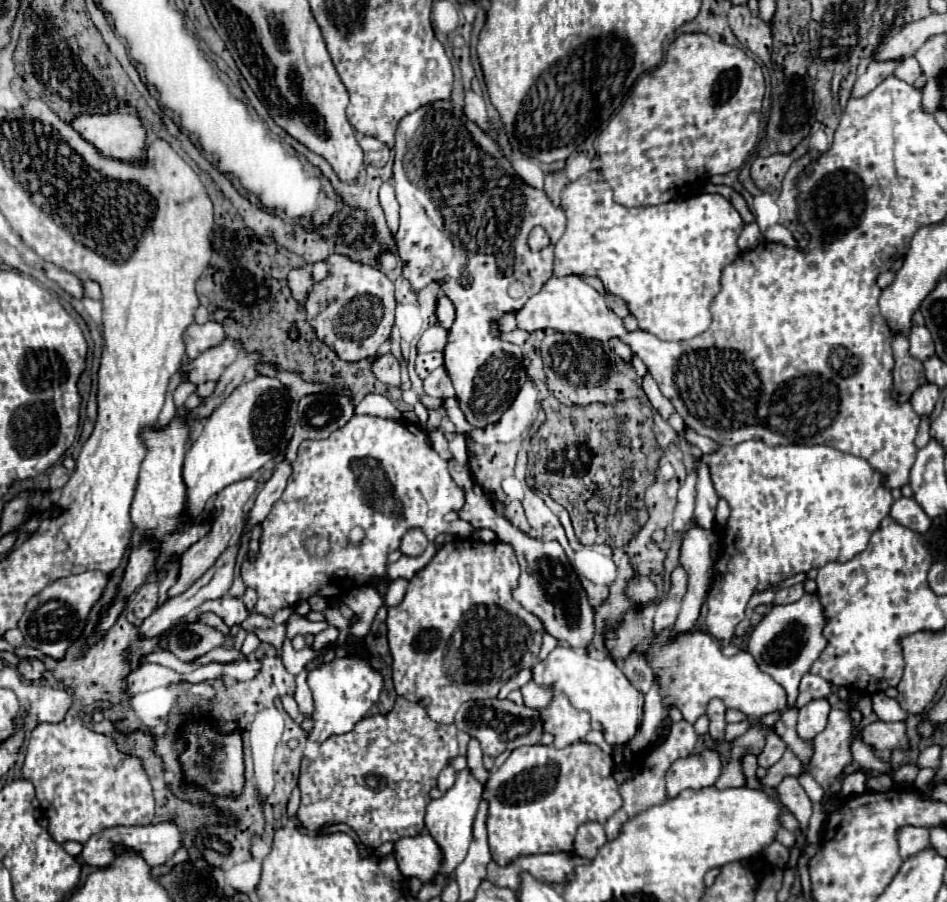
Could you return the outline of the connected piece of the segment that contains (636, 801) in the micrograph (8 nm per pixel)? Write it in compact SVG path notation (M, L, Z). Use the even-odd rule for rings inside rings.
M681 720L681 722L673 724L673 728L671 728L669 736L665 738L665 742L663 742L661 746L657 746L657 748L653 750L653 754L643 762L643 764L647 764L647 766L643 766L643 770L641 770L641 768L633 768L633 772L635 772L633 780L629 780L629 782L625 782L625 784L619 786L619 792L621 792L621 796L623 796L623 808L617 810L617 812L605 822L607 840L615 840L615 838L619 836L619 832L621 832L621 826L623 826L631 816L635 816L635 814L639 814L639 812L643 812L643 810L647 810L647 808L651 808L651 806L659 806L659 804L663 804L663 802L667 800L667 794L665 794L666 772L677 758L685 758L685 756L689 756L689 754L693 752L695 742L697 742L697 734L695 734L693 726L691 726L689 722L685 722L685 720Z

